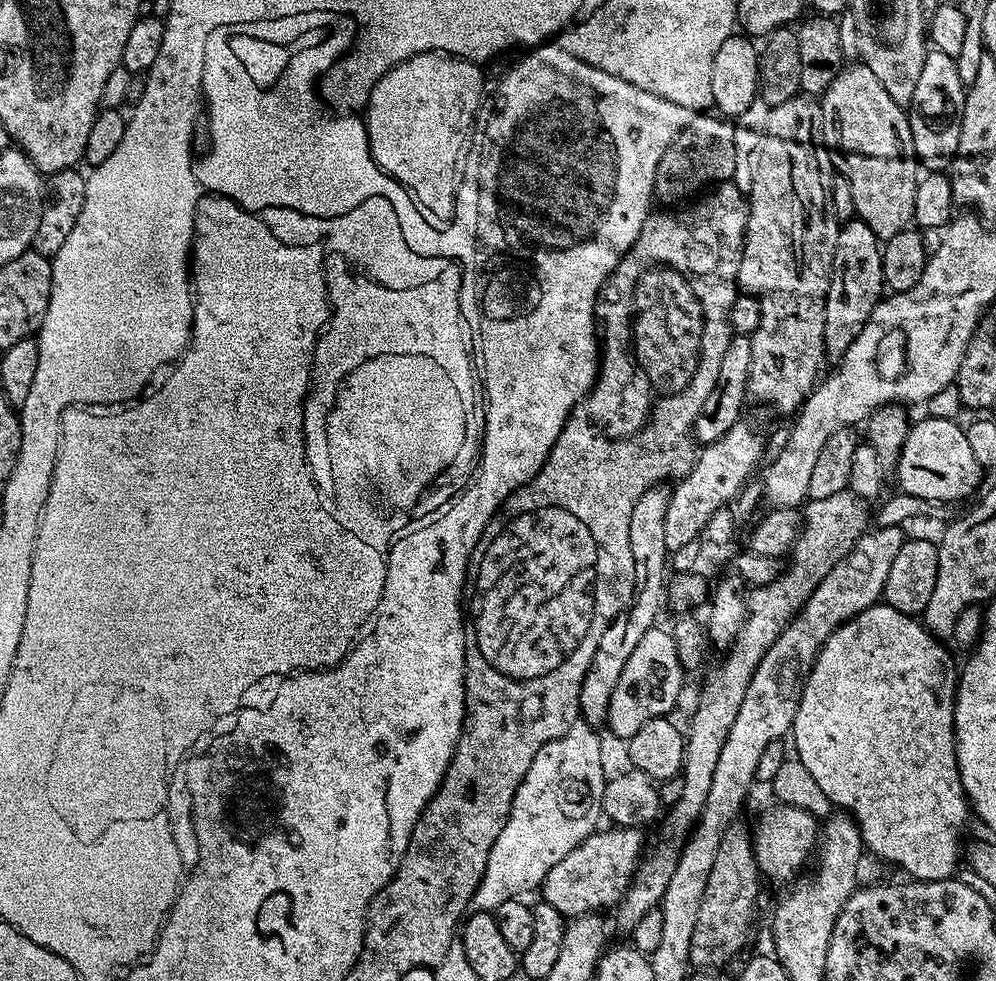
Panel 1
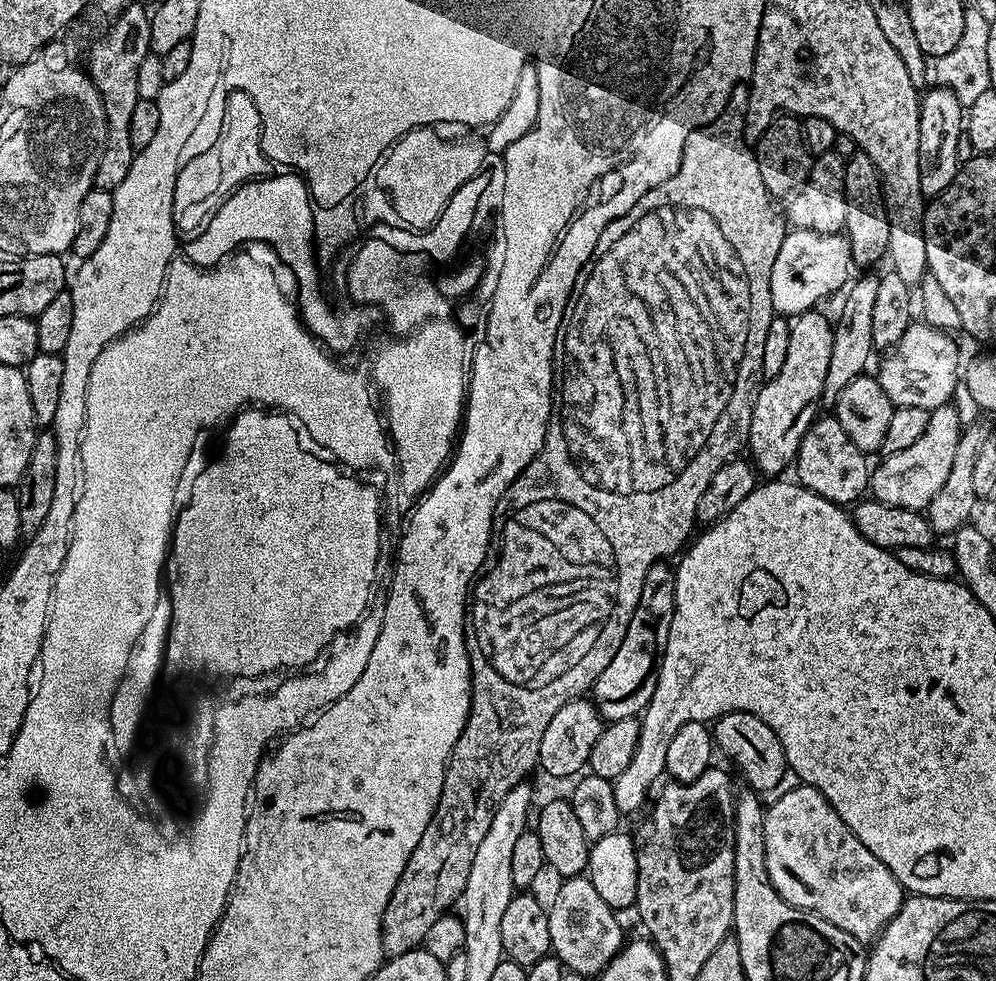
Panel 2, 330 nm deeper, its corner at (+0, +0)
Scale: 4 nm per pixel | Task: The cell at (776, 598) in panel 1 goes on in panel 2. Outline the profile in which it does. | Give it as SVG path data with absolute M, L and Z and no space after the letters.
M949 402L928 413L926 430L918 442L910 442L906 450L889 452L880 465L870 472L870 492L875 499L894 507L908 508L914 512L927 509L929 502L946 486L950 465L954 462L954 450L958 450L958 438L962 431L960 412L955 403Z

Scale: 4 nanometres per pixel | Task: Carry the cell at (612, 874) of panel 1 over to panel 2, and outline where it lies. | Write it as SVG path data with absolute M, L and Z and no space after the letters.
M799 787L781 791L764 813L770 882L790 906L813 912L862 942L875 941L904 905L906 889L881 860L870 854L819 790Z

